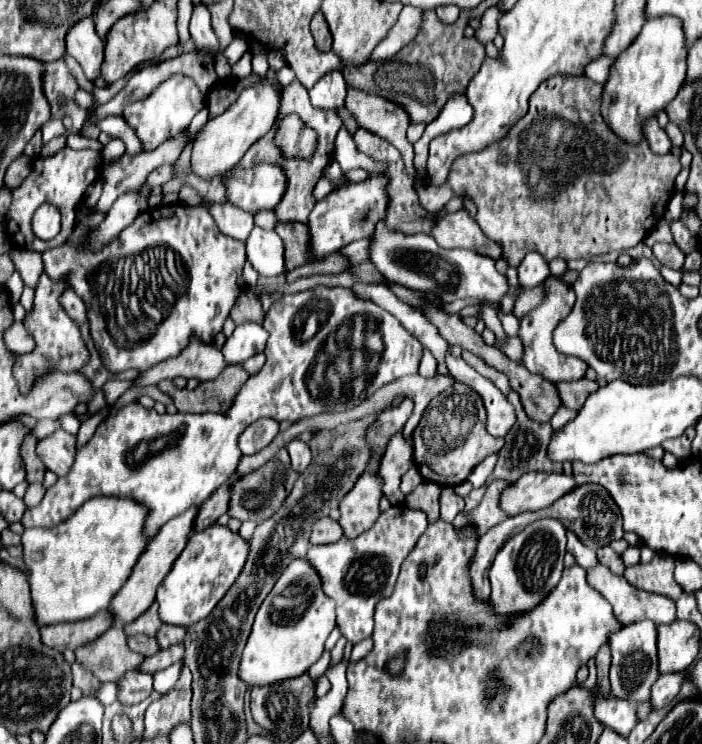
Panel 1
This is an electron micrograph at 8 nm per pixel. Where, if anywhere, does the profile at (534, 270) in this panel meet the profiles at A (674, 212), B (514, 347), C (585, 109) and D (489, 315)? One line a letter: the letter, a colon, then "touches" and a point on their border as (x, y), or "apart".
A: apart
B: apart
C: touches (537, 253)
D: apart

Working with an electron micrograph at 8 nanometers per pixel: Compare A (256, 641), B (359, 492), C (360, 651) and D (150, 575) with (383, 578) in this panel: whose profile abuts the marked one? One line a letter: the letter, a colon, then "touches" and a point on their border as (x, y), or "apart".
A: touches (323, 590)
B: touches (363, 532)
C: touches (363, 640)
D: apart

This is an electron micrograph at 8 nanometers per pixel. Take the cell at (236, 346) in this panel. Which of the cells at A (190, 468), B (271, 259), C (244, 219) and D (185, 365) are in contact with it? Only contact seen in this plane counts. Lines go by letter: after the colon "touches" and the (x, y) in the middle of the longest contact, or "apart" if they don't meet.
A: touches (267, 338)
B: apart
C: apart
D: touches (223, 357)

